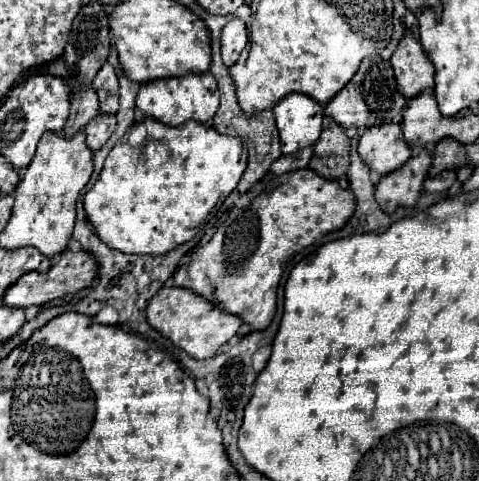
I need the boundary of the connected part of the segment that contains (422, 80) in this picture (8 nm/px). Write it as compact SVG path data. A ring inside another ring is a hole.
M403 35L391 55L397 89L405 99L417 97L433 85L433 65L425 59L425 51L415 35Z

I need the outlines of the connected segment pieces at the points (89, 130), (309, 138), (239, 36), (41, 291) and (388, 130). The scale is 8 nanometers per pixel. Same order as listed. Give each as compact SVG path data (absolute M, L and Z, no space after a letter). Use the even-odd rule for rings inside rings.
M99 111L97 117L93 117L93 119L87 123L87 127L85 127L85 133L87 133L87 145L89 145L93 151L97 151L99 147L103 147L105 141L111 137L115 125L117 125L115 115Z
M287 95L281 103L277 103L277 107L273 107L273 113L283 153L293 153L319 139L323 107L315 99L309 99L309 95Z
M239 17L231 19L223 27L223 33L221 33L221 55L223 55L223 63L227 67L231 67L237 61L241 49L247 45L247 31L245 29L247 27L245 27L245 23Z
M63 251L61 259L43 275L39 271L29 271L25 273L21 279L17 279L17 283L13 283L5 295L3 295L3 303L7 303L7 307L19 307L25 309L29 305L45 305L51 299L63 297L67 293L77 293L85 287L89 287L93 283L93 277L97 275L97 261L93 259L91 253L87 251Z
M385 123L369 127L359 139L359 155L369 169L387 175L411 157L411 149L401 135L401 125Z

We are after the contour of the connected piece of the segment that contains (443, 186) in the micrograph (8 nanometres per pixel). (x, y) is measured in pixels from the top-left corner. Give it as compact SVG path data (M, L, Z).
M443 171L437 177L425 181L425 191L427 193L443 193L453 185L453 181L455 181L455 171Z

